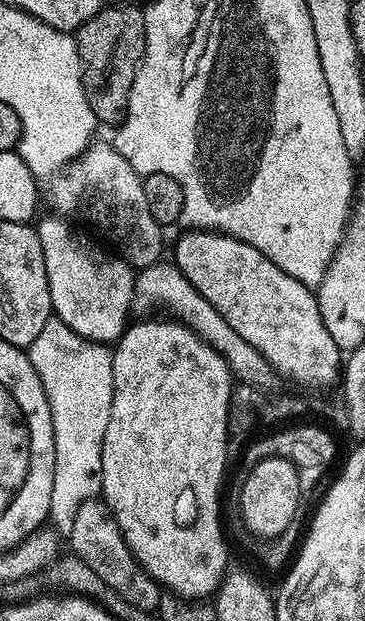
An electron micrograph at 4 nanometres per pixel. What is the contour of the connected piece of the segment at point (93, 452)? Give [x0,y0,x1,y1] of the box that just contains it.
[26,316,113,536]

